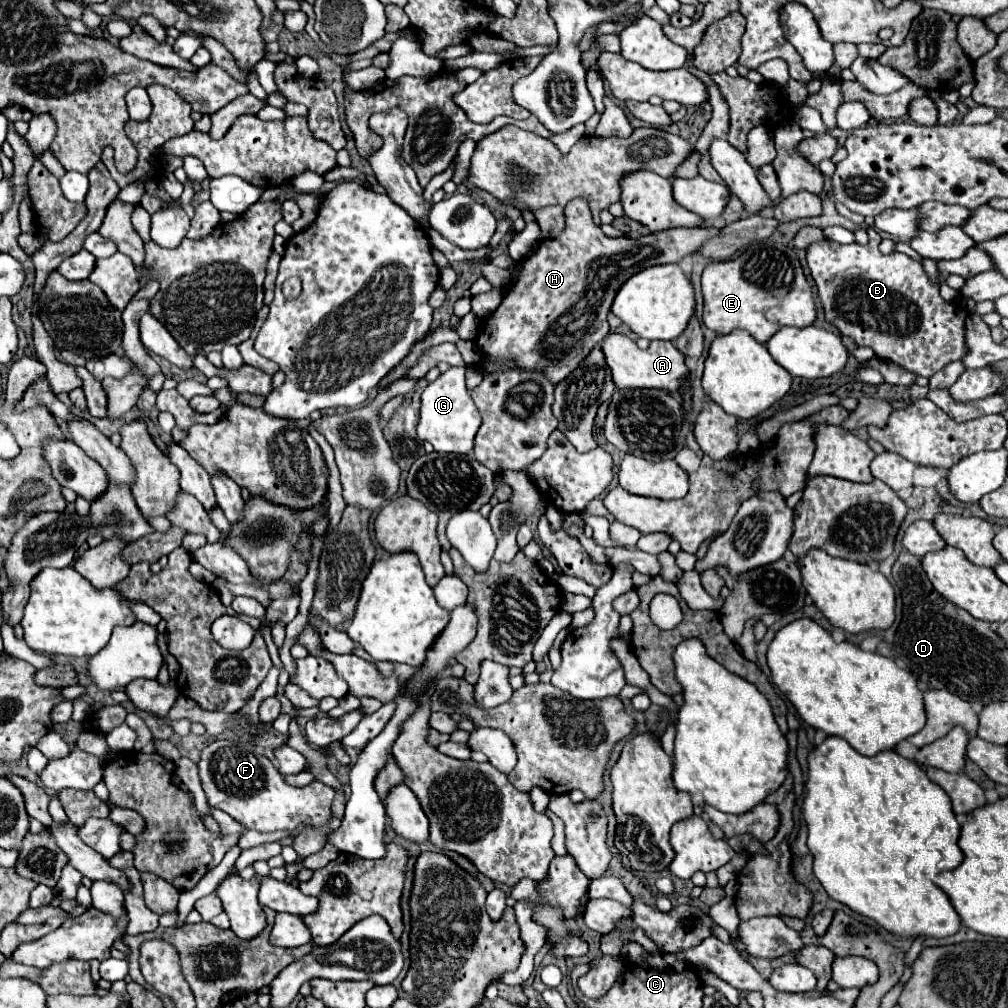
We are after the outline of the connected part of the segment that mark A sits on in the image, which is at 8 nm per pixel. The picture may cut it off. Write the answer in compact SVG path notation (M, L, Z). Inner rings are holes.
M610 333L602 341L602 353L606 357L608 367L612 369L612 377L616 387L654 387L666 389L672 395L678 393L680 379L688 375L688 367L684 363L684 355L670 343L670 341L652 341L646 351L642 351L636 341L622 333Z

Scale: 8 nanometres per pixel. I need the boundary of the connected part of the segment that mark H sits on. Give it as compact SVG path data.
M572 199L564 213L564 233L556 239L544 239L540 247L520 263L520 271L504 291L500 307L478 327L476 347L482 355L492 357L500 365L514 361L514 367L502 365L494 369L494 373L508 369L542 371L552 385L560 383L580 365L592 347L608 335L610 327L606 315L610 313L612 295L616 295L624 279L652 265L678 263L720 233L718 227L704 221L704 225L698 227L674 227L638 239L610 239L592 223L584 199Z

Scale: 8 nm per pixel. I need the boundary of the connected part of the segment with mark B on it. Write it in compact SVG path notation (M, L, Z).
M868 229L870 243L868 245L842 245L830 239L814 241L806 247L806 259L808 267L812 271L812 277L818 287L818 297L824 307L826 321L840 329L842 335L854 339L858 345L872 347L876 351L876 357L894 361L918 375L932 377L936 371L940 371L950 361L958 361L964 355L964 319L966 311L960 307L960 303L948 303L940 297L938 287L928 281L928 275L924 273L922 265L914 259L910 259L904 253L880 253L880 235L874 229Z

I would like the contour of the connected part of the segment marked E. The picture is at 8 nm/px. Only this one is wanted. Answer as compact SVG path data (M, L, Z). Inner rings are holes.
M754 243L750 249L730 261L708 263L702 273L704 313L702 321L718 335L732 329L748 331L756 341L766 343L780 327L806 327L816 319L812 289L802 273L792 247L774 243Z

